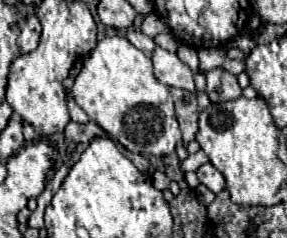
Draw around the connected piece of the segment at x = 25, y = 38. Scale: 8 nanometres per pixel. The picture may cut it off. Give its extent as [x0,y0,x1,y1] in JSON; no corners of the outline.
[17,17,41,53]

